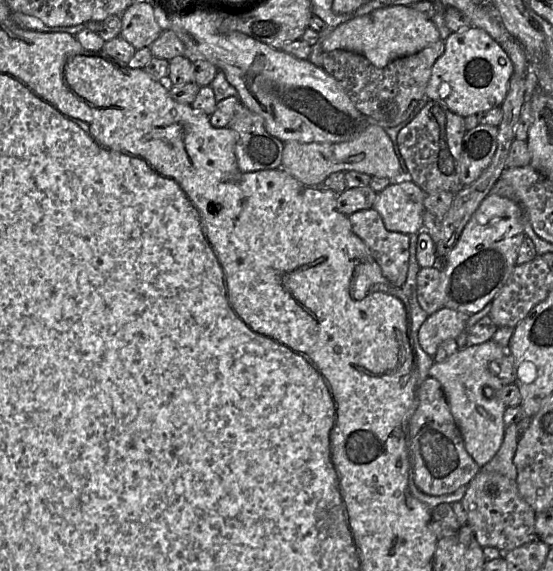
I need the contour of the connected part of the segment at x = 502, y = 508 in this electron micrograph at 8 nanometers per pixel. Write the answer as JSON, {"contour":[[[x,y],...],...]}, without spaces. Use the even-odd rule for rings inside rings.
{"contour":[[[480,471],[467,486],[460,502],[467,513],[467,524],[482,548],[494,547],[506,553],[537,539],[536,512],[520,496],[516,481],[496,472]]]}

